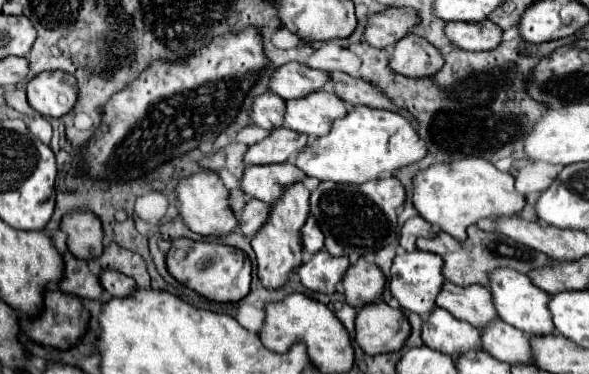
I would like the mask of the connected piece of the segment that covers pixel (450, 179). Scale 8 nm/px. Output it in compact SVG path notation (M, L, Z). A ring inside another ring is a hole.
M483 157L461 159L453 163L433 163L413 177L413 205L417 213L447 231L455 239L465 239L465 229L481 217L515 215L525 207L523 195L513 187L513 175L501 173Z

